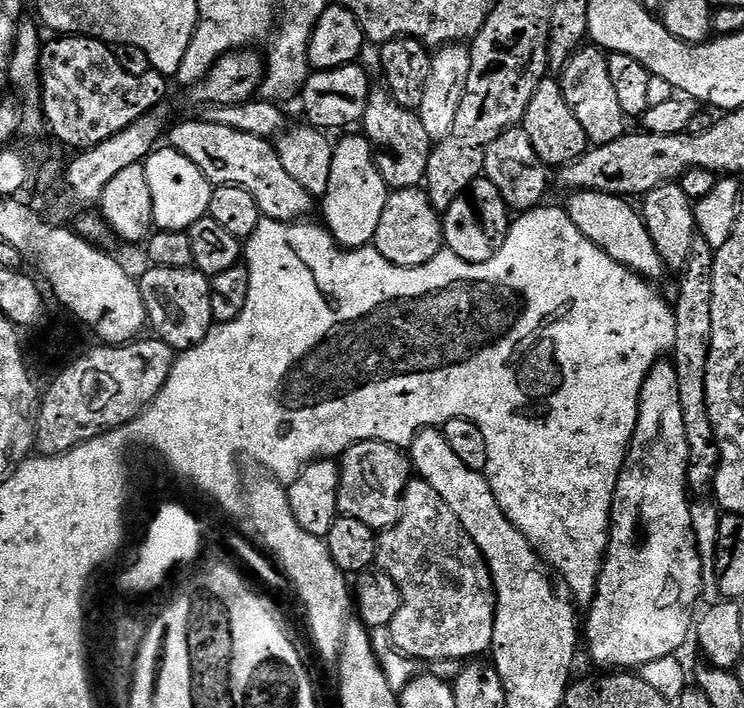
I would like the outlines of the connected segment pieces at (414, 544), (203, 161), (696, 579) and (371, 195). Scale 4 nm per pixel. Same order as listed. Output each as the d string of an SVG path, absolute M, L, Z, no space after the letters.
M413 478L408 481L408 489L404 492L404 505L400 511L400 521L379 533L376 545L376 564L386 574L390 574L390 578L394 578L394 582L398 582L398 590L402 594L402 606L398 610L398 614L394 614L394 622L388 625L392 644L402 655L417 662L423 662L423 660L435 662L444 659L468 662L473 658L483 657L480 655L483 652L485 655L491 649L494 638L494 618L496 617L496 591L494 590L492 575L478 550L478 546L474 546L474 538L470 538L470 534L466 534L462 522L458 522L458 518L454 518L454 510L450 510L450 506L446 506L446 502L442 502L438 490L434 490L434 486L430 486L425 480Z
M203 118L184 120L171 128L172 125L166 132L171 148L178 150L178 154L186 154L186 158L190 158L190 162L194 162L213 185L229 184L254 194L261 217L285 222L300 222L307 217L304 215L311 210L314 197L282 170L282 158L278 158L276 145L271 139L242 134L242 130L230 130L230 126L218 126Z
M657 362L657 364L650 370L650 374L646 378L646 382L642 386L640 391L640 409L638 410L638 422L636 423L636 429L632 435L632 441L628 447L628 456L624 460L624 465L620 471L620 477L618 478L618 486L616 487L616 493L612 499L612 526L610 529L610 535L608 538L608 550L604 553L604 568L600 572L600 581L596 584L596 597L591 602L588 612L588 652L592 655L594 663L600 667L600 670L639 670L646 662L654 662L654 658L666 658L667 656L677 655L687 640L690 640L690 633L694 628L694 612L692 616L691 608L695 606L696 600L701 599L704 590L704 567L702 566L702 558L700 557L700 551L696 545L696 535L692 529L692 504L690 503L690 489L688 486L688 443L686 442L686 426L682 422L682 402L678 402L678 374L674 370L674 366L670 362Z
M344 134L344 136L339 141L335 141L334 147L332 149L332 161L330 162L330 182L328 183L328 189L326 194L322 198L322 204L324 204L324 220L323 223L326 225L329 232L332 233L332 239L340 245L341 248L347 250L350 248L367 248L376 239L376 231L378 230L378 222L382 218L382 210L386 210L386 202L388 201L388 193L390 191L388 183L382 178L382 174L378 170L376 165L376 158L374 155L374 149L372 143L368 140L367 136L363 134L357 134L357 136L348 136L352 134Z

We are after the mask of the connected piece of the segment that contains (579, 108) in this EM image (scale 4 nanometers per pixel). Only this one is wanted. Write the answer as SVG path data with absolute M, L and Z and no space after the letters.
M582 47L569 58L558 76L562 94L570 105L570 110L578 117L582 130L586 130L586 138L592 146L614 142L626 135L630 128L629 117L624 115L622 106L618 103L618 97L610 79L608 57L609 53L603 48Z

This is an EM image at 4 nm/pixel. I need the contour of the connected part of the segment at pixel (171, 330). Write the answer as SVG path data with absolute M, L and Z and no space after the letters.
M194 266L182 270L149 267L147 271L138 283L148 311L148 324L156 331L153 332L155 339L166 342L177 353L198 346L214 326L210 310L211 279Z

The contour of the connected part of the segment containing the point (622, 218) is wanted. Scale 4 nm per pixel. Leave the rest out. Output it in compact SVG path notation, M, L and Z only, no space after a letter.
M574 192L567 198L566 211L570 222L574 222L594 246L610 254L614 262L626 265L631 272L637 272L649 282L656 282L660 275L665 275L664 263L646 230L643 215L636 208L632 209L625 197L605 192Z

